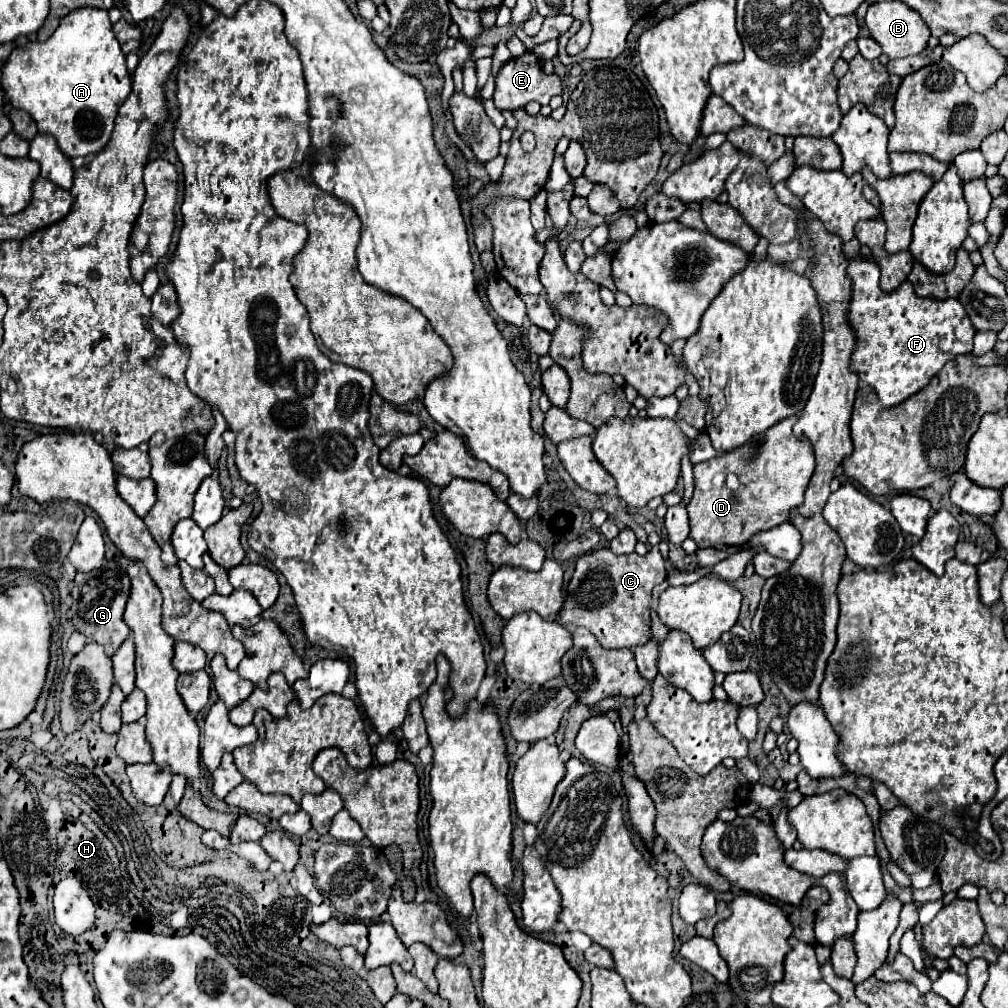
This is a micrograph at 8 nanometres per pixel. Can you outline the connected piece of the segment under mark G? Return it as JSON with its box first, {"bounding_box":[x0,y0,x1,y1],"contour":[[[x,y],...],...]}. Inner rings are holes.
{"bounding_box":[71,561,131,657],"contour":[[[107,561],[103,567],[95,569],[95,571],[77,573],[75,587],[79,589],[77,613],[71,619],[75,631],[83,633],[89,641],[103,645],[105,653],[109,657],[113,657],[115,651],[121,647],[121,643],[129,635],[129,627],[123,623],[123,611],[125,611],[129,587],[131,587],[129,575],[115,561]]]}

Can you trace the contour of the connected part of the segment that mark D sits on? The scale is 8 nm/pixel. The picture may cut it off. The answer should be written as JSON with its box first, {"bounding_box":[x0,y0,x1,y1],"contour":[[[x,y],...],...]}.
{"bounding_box":[687,415,815,549],"contour":[[[799,415],[787,417],[769,427],[759,439],[693,467],[693,499],[687,505],[691,533],[699,549],[713,545],[745,545],[757,531],[771,529],[789,519],[791,509],[803,503],[809,479],[815,469],[813,449],[799,441],[791,427]]]}

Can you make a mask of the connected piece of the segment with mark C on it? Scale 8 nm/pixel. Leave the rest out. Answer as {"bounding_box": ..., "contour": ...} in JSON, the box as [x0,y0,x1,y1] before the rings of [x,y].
{"bounding_box":[559,547,667,649],"contour":[[[653,547],[647,555],[637,555],[637,553],[629,553],[629,555],[615,555],[611,549],[597,549],[591,553],[585,553],[583,557],[579,557],[575,573],[567,585],[567,599],[559,611],[559,623],[563,627],[585,627],[587,631],[591,631],[597,641],[601,643],[601,647],[605,649],[633,649],[641,643],[647,641],[649,637],[649,623],[651,623],[651,609],[649,609],[649,601],[651,601],[651,591],[657,583],[663,583],[667,577],[667,569],[663,565],[663,557],[659,553],[657,547]]]}

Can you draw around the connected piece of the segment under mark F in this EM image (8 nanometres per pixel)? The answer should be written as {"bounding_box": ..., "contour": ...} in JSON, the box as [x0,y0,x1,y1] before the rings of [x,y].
{"bounding_box":[847,259,975,407],"contour":[[[853,259],[847,273],[853,279],[849,323],[857,331],[851,369],[875,389],[885,407],[899,405],[921,391],[955,355],[973,351],[975,329],[957,299],[915,297],[909,281],[903,281],[897,291],[885,293],[879,287],[879,265],[873,261]]]}

